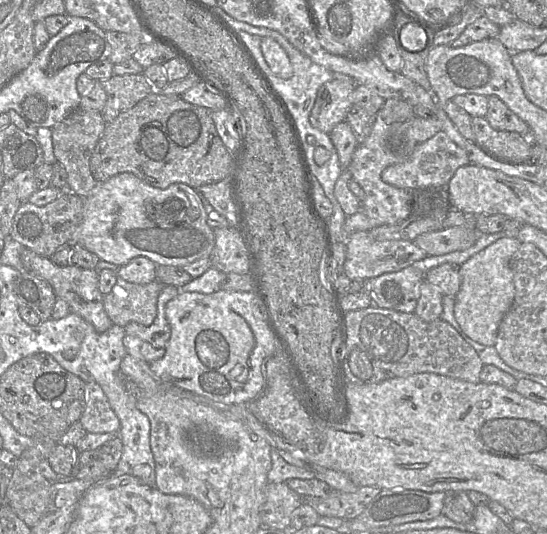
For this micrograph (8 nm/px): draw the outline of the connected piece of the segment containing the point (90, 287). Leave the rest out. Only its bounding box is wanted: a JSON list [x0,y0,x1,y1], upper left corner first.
[21,248,114,333]

